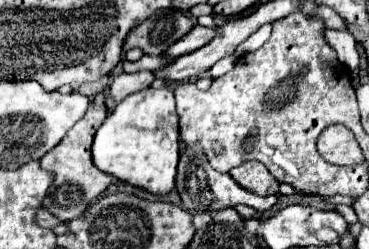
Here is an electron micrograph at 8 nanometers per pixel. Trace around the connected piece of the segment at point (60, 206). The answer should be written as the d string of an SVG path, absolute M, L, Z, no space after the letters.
M91 97L91 105L85 113L83 119L79 119L69 133L65 135L65 139L61 141L61 145L57 145L57 149L51 149L39 163L43 169L53 173L53 183L49 187L49 193L43 199L43 207L55 215L59 221L71 221L75 217L79 217L87 205L97 199L111 183L111 177L105 175L103 171L99 171L93 161L91 161L91 143L93 137L99 129L99 125L105 121L107 117L107 107L105 105L95 105L93 97Z

